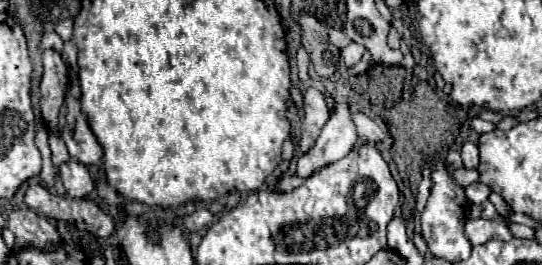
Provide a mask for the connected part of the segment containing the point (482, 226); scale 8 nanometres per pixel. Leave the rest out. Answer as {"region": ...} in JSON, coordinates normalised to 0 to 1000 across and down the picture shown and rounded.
{"region":[[[880,823],[880,830],[862,830],[858,853],[854,853],[854,875],[862,891],[862,906],[873,921],[873,928],[884,928],[884,921],[895,921],[902,906],[943,906],[943,875],[939,860],[928,845],[928,838],[917,838],[917,830],[891,830],[891,823]]]}

